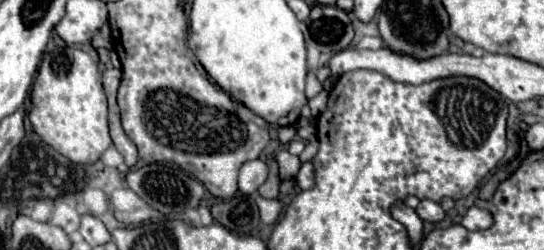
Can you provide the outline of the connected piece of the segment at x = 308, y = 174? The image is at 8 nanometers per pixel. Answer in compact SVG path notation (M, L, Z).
M304 162L300 166L300 172L296 176L296 184L302 188L302 190L308 190L314 186L314 168L310 162Z

